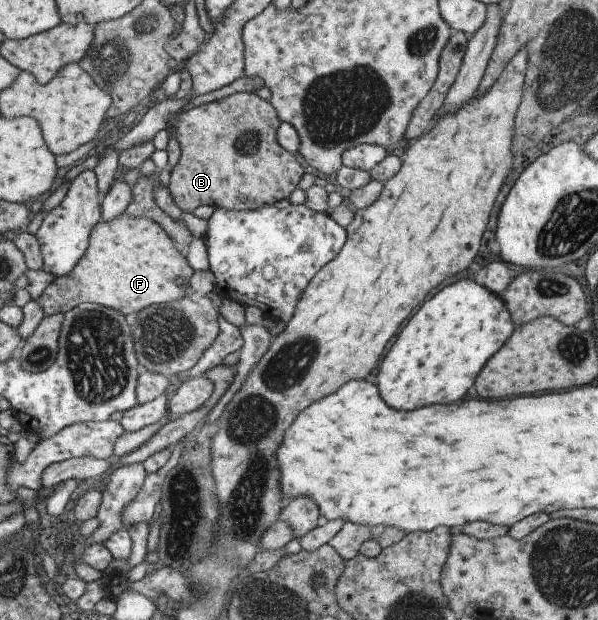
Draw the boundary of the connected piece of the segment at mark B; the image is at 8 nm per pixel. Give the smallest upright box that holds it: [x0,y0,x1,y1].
[164,93,304,213]

